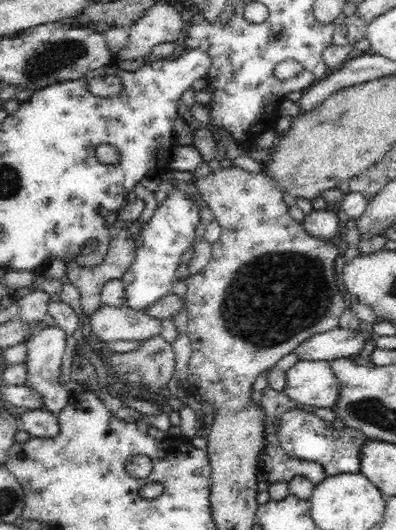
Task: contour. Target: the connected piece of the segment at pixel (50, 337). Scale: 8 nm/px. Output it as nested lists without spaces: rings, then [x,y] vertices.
[[[54,325],[30,336],[26,344],[29,355],[24,360],[24,365],[27,367],[27,380],[24,385],[38,392],[39,396],[42,396],[44,408],[55,414],[65,408],[71,397],[69,390],[61,382],[61,358],[65,356],[65,340],[67,340],[66,332]]]

